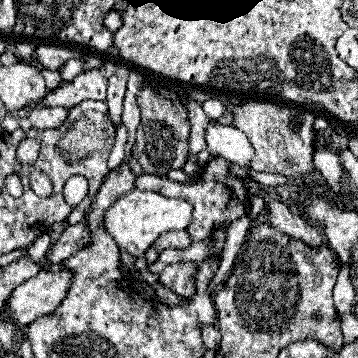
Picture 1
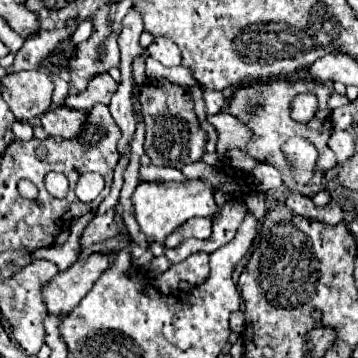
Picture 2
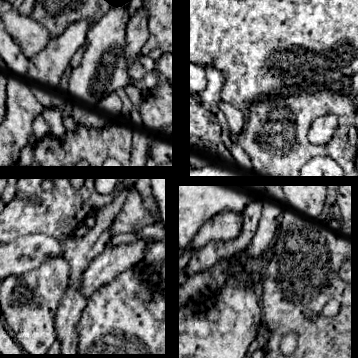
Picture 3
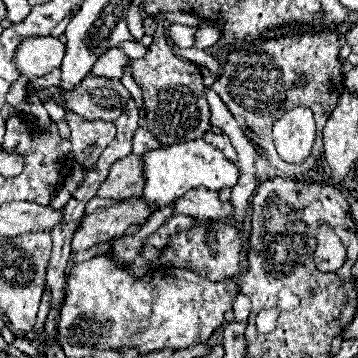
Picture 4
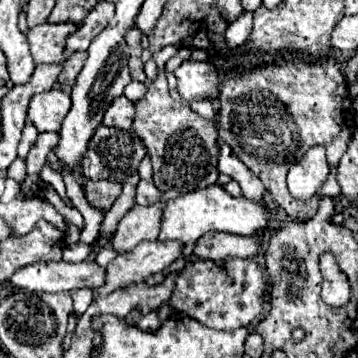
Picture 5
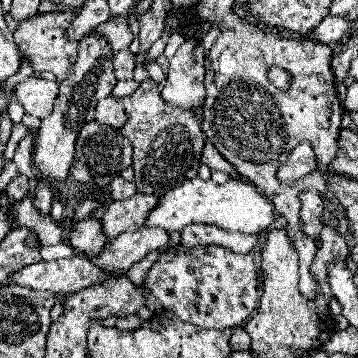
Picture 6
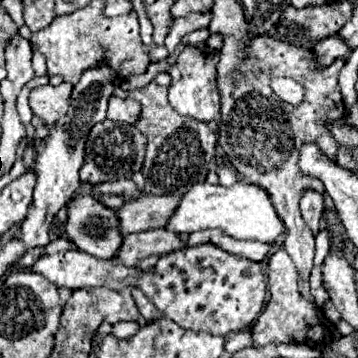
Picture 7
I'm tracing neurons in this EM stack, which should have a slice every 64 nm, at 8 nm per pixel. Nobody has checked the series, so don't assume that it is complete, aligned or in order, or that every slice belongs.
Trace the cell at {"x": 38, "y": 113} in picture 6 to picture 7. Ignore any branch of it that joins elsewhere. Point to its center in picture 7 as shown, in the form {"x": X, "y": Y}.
{"x": 50, "y": 103}

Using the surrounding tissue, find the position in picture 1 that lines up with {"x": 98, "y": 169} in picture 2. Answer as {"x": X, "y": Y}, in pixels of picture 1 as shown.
{"x": 85, "y": 172}

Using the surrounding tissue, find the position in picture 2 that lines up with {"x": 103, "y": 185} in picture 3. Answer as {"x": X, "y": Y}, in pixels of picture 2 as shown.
{"x": 85, "y": 191}

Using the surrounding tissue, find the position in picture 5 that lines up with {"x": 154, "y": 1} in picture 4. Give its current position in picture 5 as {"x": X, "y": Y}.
{"x": 156, "y": 42}

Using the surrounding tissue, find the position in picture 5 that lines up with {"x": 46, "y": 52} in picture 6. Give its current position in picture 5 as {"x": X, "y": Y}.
{"x": 61, "y": 62}

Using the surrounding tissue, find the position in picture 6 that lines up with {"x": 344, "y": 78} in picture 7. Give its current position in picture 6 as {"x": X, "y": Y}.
{"x": 334, "y": 67}

